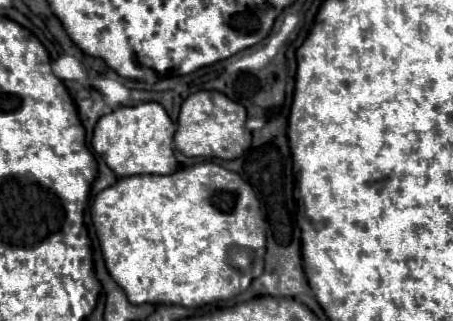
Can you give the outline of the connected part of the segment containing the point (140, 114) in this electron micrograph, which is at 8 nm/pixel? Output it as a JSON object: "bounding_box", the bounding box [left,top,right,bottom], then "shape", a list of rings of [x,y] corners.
{"bounding_box":[92,102,178,176],"shape":[[[158,102],[120,106],[98,120],[94,128],[92,148],[96,154],[104,158],[104,162],[116,172],[116,176],[172,174],[178,168],[172,150],[174,132],[176,132],[174,122]]]}

